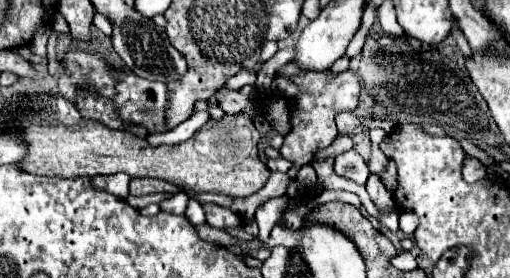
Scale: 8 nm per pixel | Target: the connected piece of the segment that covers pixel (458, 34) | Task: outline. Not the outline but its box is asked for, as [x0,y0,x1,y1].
[451,19,472,58]

